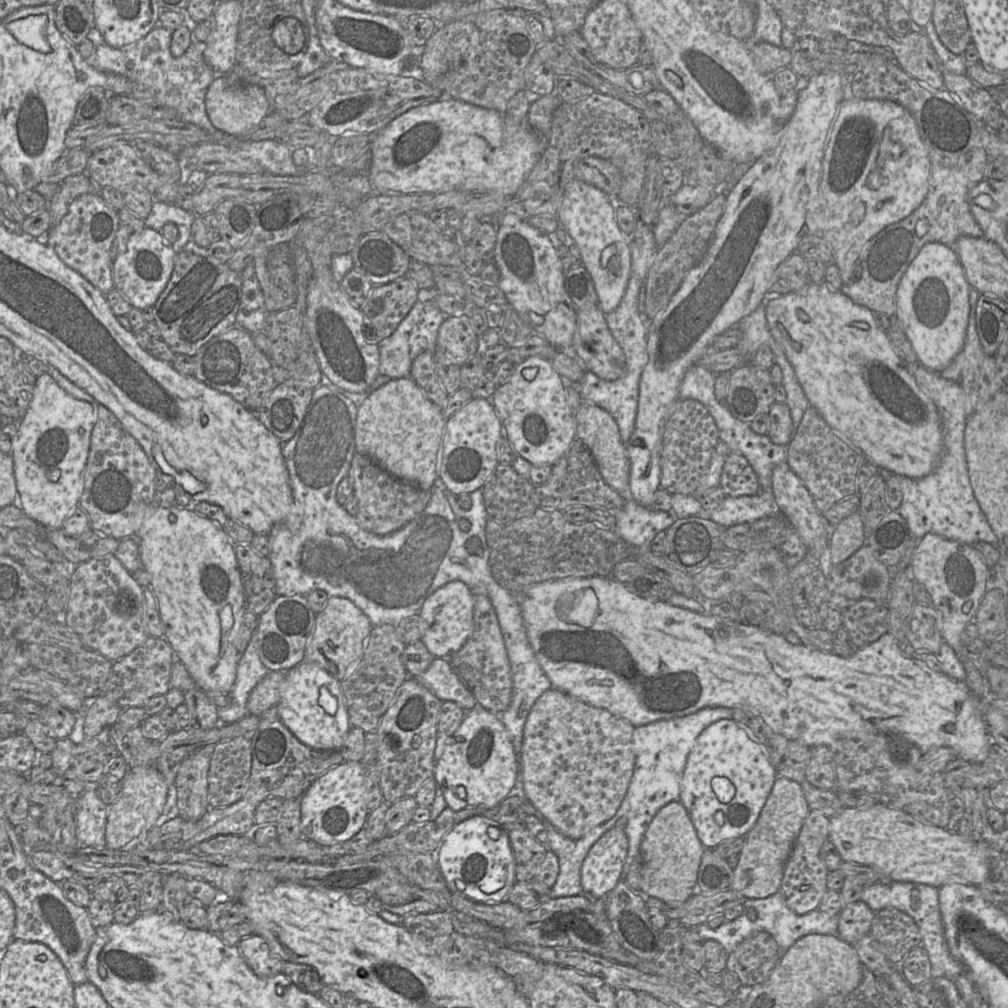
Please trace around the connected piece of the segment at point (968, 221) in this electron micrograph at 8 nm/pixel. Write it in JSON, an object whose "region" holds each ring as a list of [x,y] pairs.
{"region":[[[932,165],[924,201],[910,215],[886,226],[867,242],[858,258],[862,267],[861,278],[852,284],[843,284],[840,291],[872,312],[881,312],[888,318],[896,315],[899,281],[926,243],[942,243],[954,250],[954,243],[961,236],[984,237],[970,211],[968,193],[971,186],[957,168]]]}

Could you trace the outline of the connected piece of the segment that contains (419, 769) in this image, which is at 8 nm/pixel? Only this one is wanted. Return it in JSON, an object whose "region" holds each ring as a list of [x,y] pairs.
{"region":[[[408,677],[396,691],[377,728],[377,759],[384,801],[393,803],[414,796],[422,784],[433,778],[438,717],[442,701],[416,678]]]}

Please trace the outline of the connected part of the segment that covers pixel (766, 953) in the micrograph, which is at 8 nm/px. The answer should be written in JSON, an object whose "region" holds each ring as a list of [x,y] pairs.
{"region":[[[767,932],[756,933],[729,954],[726,971],[735,973],[744,990],[762,984],[780,960],[779,947]]]}

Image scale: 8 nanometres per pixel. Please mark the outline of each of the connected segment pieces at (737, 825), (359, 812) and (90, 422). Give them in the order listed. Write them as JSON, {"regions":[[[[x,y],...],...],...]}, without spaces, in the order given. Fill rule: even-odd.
{"regions":[[[[720,719],[699,735],[689,755],[681,779],[679,801],[687,810],[697,836],[706,849],[737,837],[745,837],[755,825],[771,792],[777,773],[765,749],[751,740],[741,724],[733,719]],[[714,777],[725,777],[735,787],[735,795],[728,803],[721,803],[711,787]],[[721,811],[724,824],[719,826],[714,815]]],[[[343,761],[319,776],[299,798],[302,836],[320,846],[351,839],[364,826],[369,814],[366,803],[364,765]]],[[[46,373],[36,378],[31,403],[19,420],[16,435],[12,438],[10,455],[21,510],[46,529],[61,529],[65,519],[79,505],[95,422],[96,410],[91,404],[73,398]]]]}

